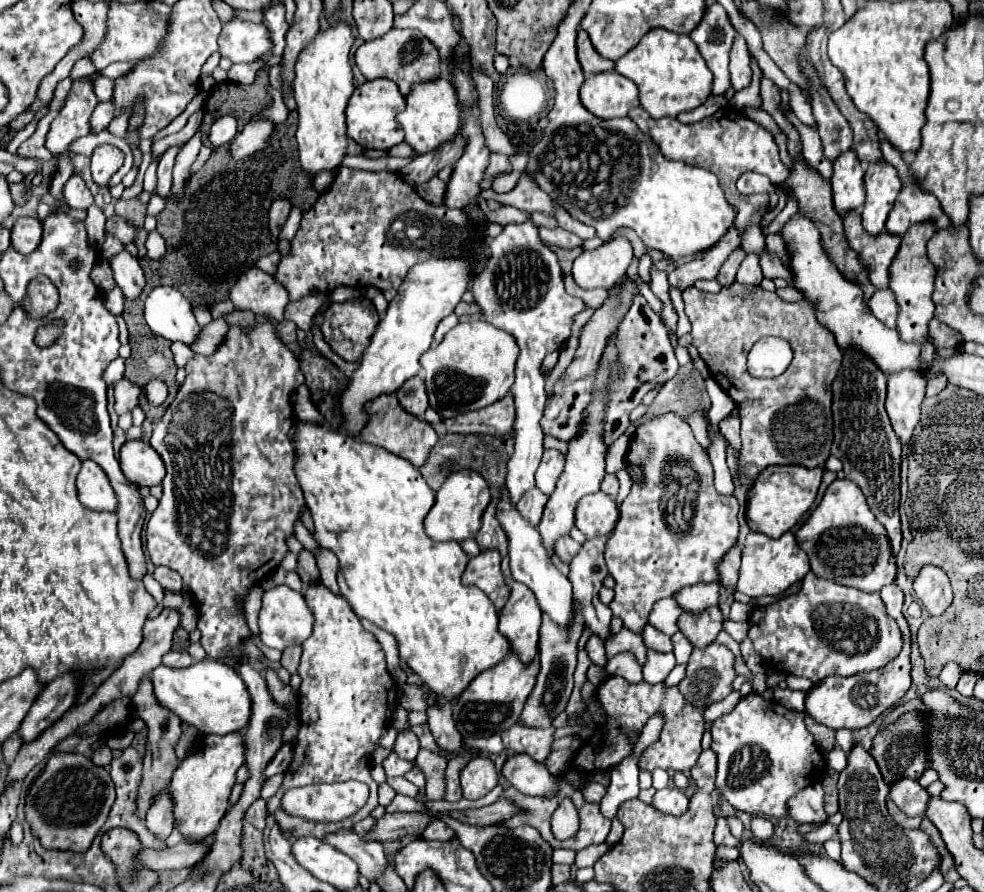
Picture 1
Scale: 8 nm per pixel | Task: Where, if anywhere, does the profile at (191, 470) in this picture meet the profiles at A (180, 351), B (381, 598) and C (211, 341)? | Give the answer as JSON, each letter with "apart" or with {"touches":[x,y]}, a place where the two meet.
{"A":{"touches":[188,360]},"B":{"touches":[293,465]},"C":{"touches":[217,346]}}

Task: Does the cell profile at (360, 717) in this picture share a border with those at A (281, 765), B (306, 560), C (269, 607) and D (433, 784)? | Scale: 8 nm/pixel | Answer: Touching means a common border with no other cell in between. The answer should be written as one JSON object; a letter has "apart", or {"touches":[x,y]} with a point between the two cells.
{"A":{"touches":[291,760]},"B":{"touches":[312,582]},"C":{"touches":[312,614]},"D":"apart"}

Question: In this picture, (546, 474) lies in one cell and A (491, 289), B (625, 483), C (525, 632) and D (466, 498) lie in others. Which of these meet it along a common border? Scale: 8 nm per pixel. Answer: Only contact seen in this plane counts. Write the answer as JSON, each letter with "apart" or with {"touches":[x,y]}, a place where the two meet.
{"A":{"touches":[538,467]},"B":"apart","C":"apart","D":"apart"}

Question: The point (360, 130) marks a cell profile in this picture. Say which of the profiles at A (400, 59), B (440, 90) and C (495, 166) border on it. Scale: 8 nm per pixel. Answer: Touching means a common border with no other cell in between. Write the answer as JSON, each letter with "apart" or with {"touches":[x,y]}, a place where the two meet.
{"A":{"touches":[390,80]},"B":{"touches":[398,121]},"C":"apart"}

